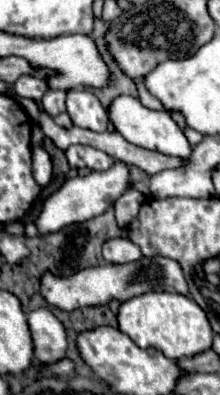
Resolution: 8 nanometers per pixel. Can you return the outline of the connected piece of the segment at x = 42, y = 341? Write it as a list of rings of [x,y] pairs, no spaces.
[[[48,308],[32,310],[28,314],[28,328],[32,334],[34,356],[40,362],[52,364],[66,356],[66,330]]]

